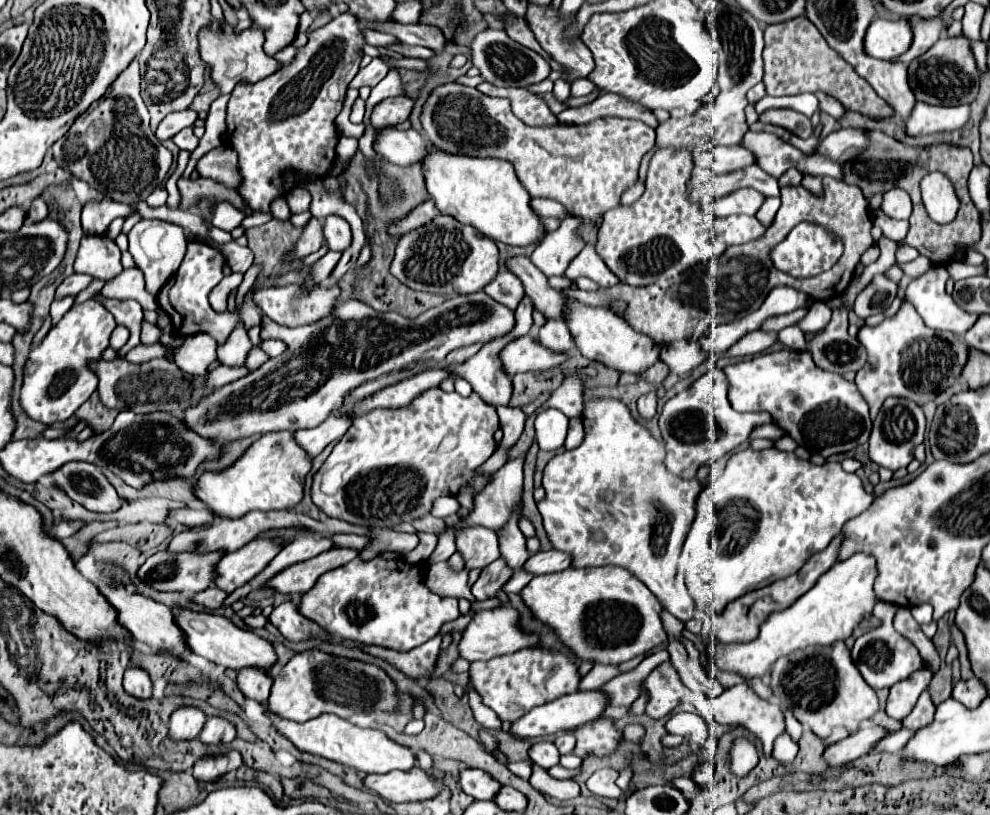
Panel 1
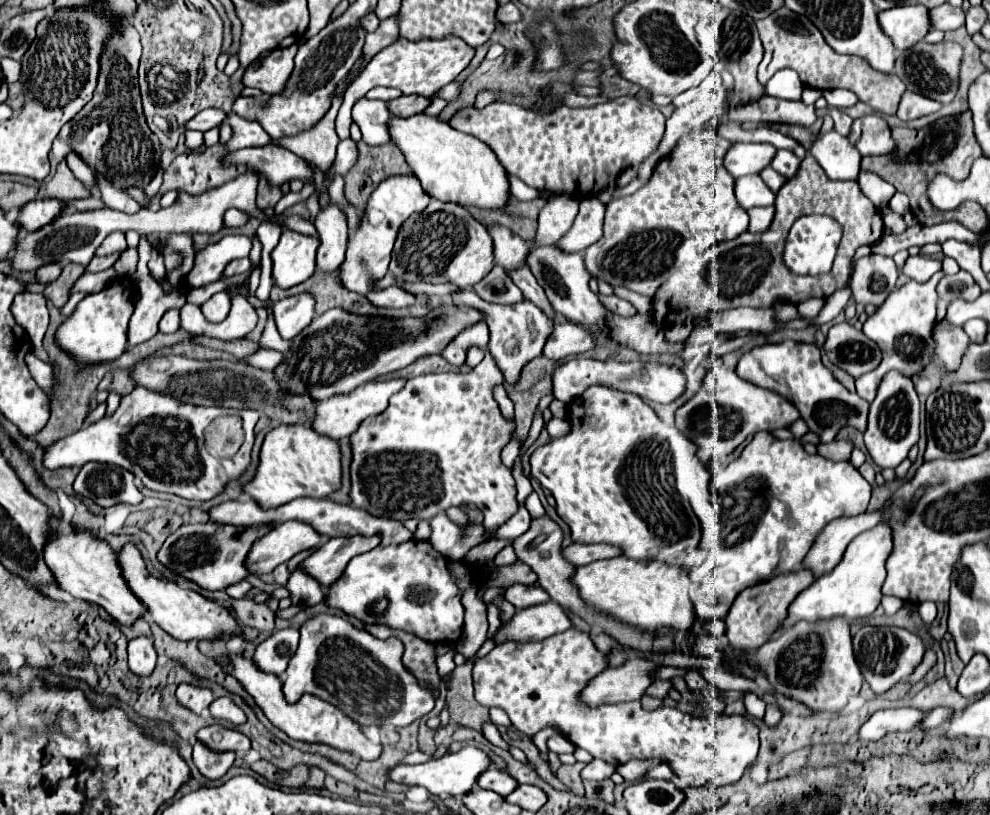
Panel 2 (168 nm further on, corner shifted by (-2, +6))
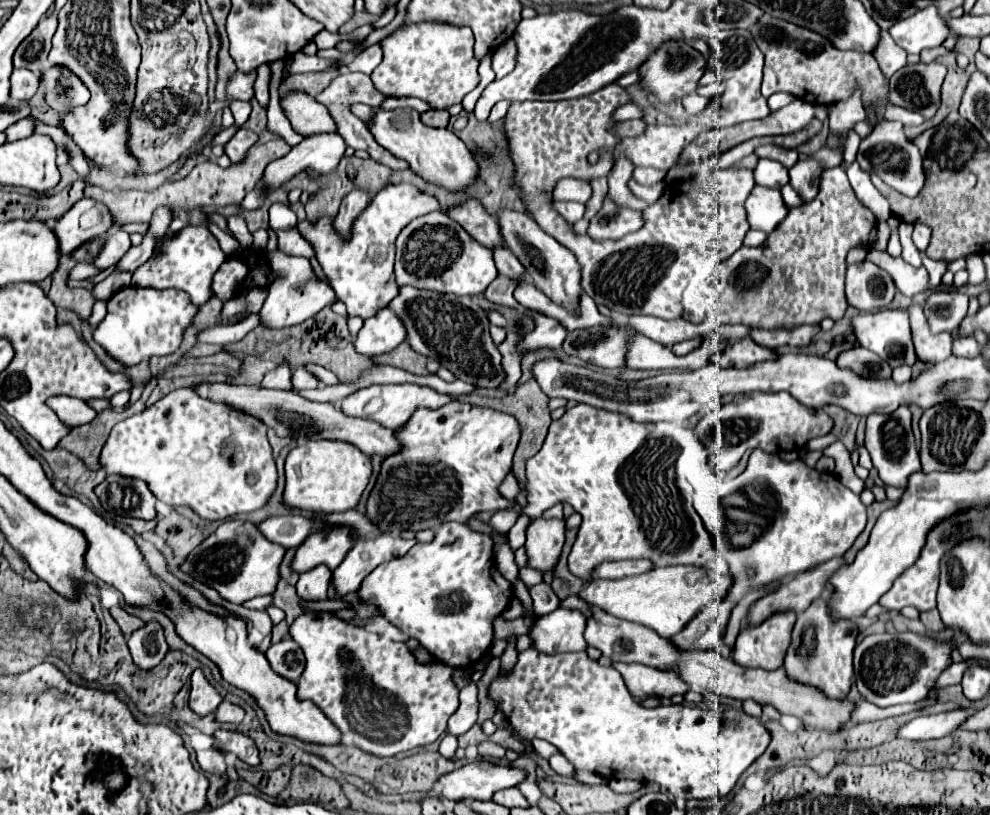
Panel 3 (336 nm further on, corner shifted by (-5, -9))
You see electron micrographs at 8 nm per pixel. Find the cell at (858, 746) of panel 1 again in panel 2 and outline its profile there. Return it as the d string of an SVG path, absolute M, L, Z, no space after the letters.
M887 708L877 710L859 730L861 740L879 740L887 732L905 732L923 722L925 712L917 708Z

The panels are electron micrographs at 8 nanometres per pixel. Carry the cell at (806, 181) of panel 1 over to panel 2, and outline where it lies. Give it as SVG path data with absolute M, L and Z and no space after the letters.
M817 118L809 128L799 128L799 126L793 126L793 124L773 124L773 126L769 124L769 128L775 128L781 134L791 136L793 140L797 140L799 144L803 144L805 148L809 148L813 144L813 140L815 140L821 124L823 124L823 118Z

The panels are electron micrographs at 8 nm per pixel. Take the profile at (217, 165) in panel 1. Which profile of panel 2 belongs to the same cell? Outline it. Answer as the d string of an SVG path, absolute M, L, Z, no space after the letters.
M261 146L261 148L243 148L237 152L231 152L229 162L245 164L247 168L259 172L261 176L269 178L273 186L279 186L283 182L289 182L293 178L309 180L313 182L313 172L309 166L295 156L293 152L281 148L281 146Z

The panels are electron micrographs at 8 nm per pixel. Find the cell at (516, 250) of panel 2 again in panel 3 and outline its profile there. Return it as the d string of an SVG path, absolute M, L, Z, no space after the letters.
M468 201L462 207L454 207L448 211L448 215L454 217L484 247L492 251L504 247L504 237L500 233L498 221L490 217L478 201Z

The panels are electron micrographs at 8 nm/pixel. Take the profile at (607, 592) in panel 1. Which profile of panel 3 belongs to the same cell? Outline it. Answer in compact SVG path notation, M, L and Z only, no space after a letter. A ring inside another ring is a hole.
M672 565L650 569L640 575L616 579L616 581L590 581L590 585L582 591L582 597L588 597L590 603L602 607L618 619L626 619L644 627L650 627L658 635L666 639L674 637L682 631L682 627L714 599L724 599L730 587L730 577L718 575L714 571L702 567L688 565ZM586 593L586 595L584 595Z

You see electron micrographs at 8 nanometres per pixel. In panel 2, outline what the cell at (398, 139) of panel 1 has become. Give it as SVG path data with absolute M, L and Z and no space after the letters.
M363 96L353 106L353 122L361 128L363 142L371 146L381 146L391 142L387 120L389 120L389 110L383 100L369 100Z

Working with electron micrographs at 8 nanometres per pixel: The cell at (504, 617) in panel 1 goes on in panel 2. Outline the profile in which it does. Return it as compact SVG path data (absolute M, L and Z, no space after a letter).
M549 600L545 604L519 610L511 618L511 622L507 622L505 626L499 628L499 632L493 640L495 642L503 642L503 640L537 642L537 640L545 640L553 634L565 632L571 626L573 624L571 624L569 616L565 614L565 610L557 602Z

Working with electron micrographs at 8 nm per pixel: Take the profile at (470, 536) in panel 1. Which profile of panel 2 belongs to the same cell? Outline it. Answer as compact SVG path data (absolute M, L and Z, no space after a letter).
M507 546L505 550L501 550L501 552L495 556L495 566L497 566L497 568L499 568L499 566L507 566L507 564L517 562L517 559L515 552L513 552L513 548L511 548L511 546Z

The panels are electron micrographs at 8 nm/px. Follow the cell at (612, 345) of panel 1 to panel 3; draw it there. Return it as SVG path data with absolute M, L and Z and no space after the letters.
M500 211L498 213L500 229L506 241L506 247L520 259L520 263L526 267L532 283L536 289L540 289L548 299L552 299L556 305L564 307L568 313L578 313L578 301L582 295L580 285L580 263L576 261L574 253L558 243L552 235L544 233L538 223L524 213L516 211Z

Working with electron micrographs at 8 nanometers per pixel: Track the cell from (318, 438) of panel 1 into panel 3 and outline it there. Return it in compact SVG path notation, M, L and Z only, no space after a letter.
M404 383L404 385L372 385L366 389L358 389L352 395L348 395L342 401L342 413L350 415L350 417L360 417L360 419L372 419L376 423L380 423L382 427L388 429L396 429L402 423L408 421L408 415L412 415L412 411L416 407L428 407L428 409L436 409L442 407L444 403L448 403L450 397L442 395L430 387L420 387L420 385L412 385L412 383Z

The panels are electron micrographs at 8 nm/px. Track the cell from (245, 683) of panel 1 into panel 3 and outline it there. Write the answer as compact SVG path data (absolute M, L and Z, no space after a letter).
M284 639L276 645L270 645L270 649L266 651L266 659L274 673L292 683L300 677L304 669L304 653L300 645L292 639Z

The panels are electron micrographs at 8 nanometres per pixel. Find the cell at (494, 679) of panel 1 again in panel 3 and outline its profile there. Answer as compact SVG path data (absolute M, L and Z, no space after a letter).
M536 649L518 653L518 661L510 671L500 671L490 687L488 699L504 719L512 725L520 739L534 741L544 739L560 749L562 755L576 767L592 771L606 781L610 779L634 779L652 781L680 799L712 799L726 797L746 767L750 767L768 747L770 733L760 719L746 715L740 709L712 711L684 705L646 709L638 705L628 693L622 675L614 667L602 667L592 661L586 651L544 655Z

